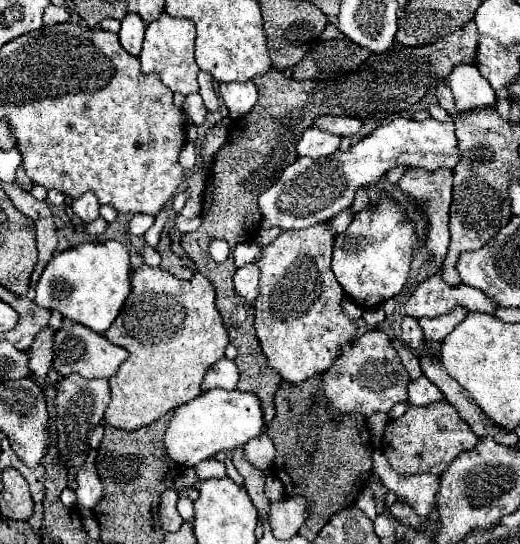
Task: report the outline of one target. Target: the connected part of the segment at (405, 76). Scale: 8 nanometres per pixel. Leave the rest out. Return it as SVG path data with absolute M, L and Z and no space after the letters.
M469 20L461 30L453 32L449 38L439 40L427 46L401 46L393 44L383 54L371 54L367 62L353 74L343 80L329 82L299 82L295 78L285 78L283 72L271 70L265 76L257 76L255 86L259 88L259 100L253 110L237 120L233 120L229 128L227 142L219 148L215 156L215 164L211 174L207 176L205 192L203 192L203 210L201 210L201 226L195 232L183 236L181 246L197 264L197 270L213 284L217 294L217 310L225 322L229 332L229 342L237 348L235 364L239 366L239 390L253 392L263 408L263 420L269 426L275 416L275 392L281 384L281 376L277 376L265 360L261 346L257 344L257 336L253 332L253 306L245 304L237 292L233 292L233 256L225 262L217 264L209 256L209 244L217 238L227 240L231 248L239 242L255 240L261 224L261 212L257 198L267 188L271 188L281 176L281 172L297 160L295 142L301 132L313 124L317 116L337 114L337 116L353 116L359 120L373 122L391 122L409 106L417 104L439 80L447 82L451 70L457 64L475 64L477 56L479 32L473 20Z

